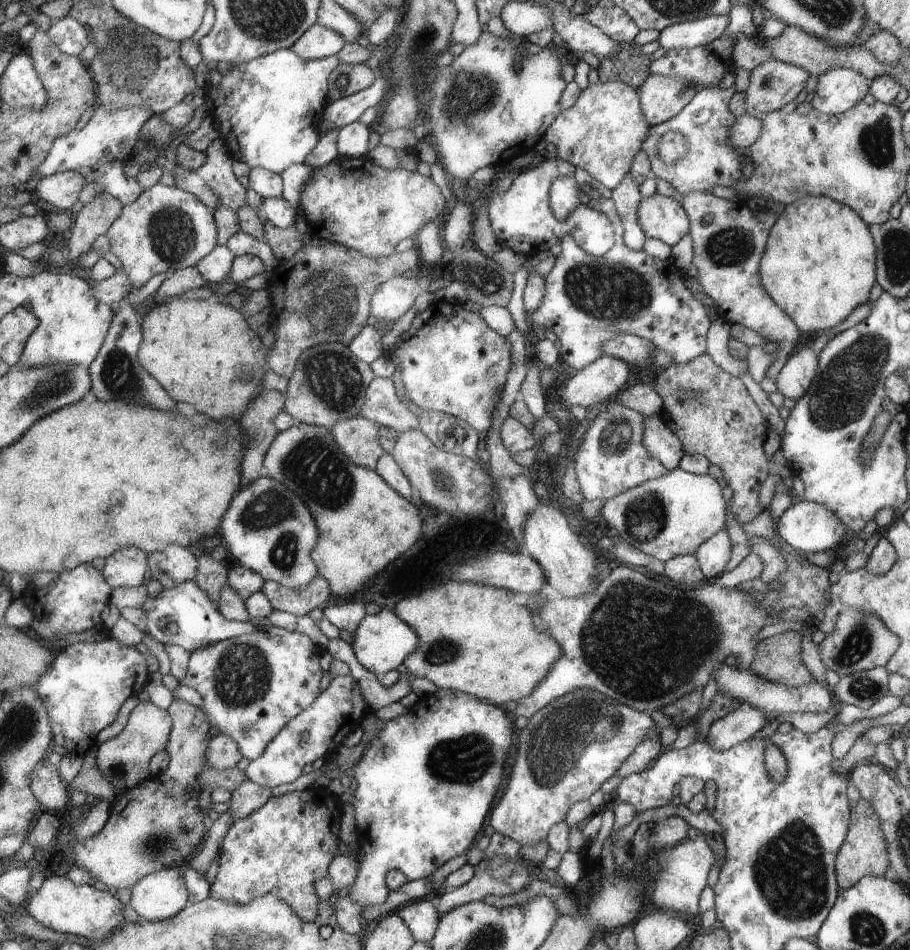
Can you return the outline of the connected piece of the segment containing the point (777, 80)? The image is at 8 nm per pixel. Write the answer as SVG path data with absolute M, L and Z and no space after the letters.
M770 58L762 64L755 66L751 71L748 89L745 94L746 114L761 118L772 111L780 111L788 102L792 102L804 90L810 73L799 66L777 61Z

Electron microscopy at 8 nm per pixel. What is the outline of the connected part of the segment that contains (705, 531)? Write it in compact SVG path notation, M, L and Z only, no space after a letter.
M678 466L661 477L650 479L613 499L608 499L600 508L599 514L622 534L622 540L664 563L678 555L694 555L704 542L717 532L725 530L726 510L728 508L722 498L722 488L712 476L689 473Z

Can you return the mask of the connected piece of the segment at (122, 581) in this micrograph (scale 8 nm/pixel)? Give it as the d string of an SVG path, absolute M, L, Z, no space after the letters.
M124 547L107 559L102 574L113 588L140 586L146 578L146 552L136 547Z

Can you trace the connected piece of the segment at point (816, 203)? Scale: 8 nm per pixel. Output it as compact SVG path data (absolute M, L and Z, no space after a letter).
M805 196L787 204L771 228L760 263L763 287L802 332L828 330L844 322L856 306L868 300L878 274L874 252L875 241L870 226L855 209L828 197Z

